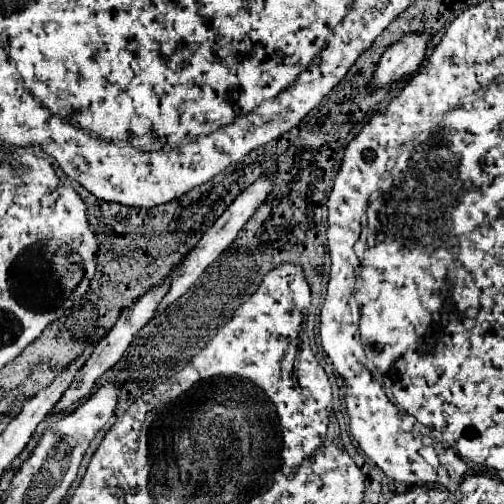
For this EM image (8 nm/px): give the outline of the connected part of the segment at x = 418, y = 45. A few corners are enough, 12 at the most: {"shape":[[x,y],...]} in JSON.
{"shape":[[429,32],[405,34],[375,68],[371,90],[417,72]]}

